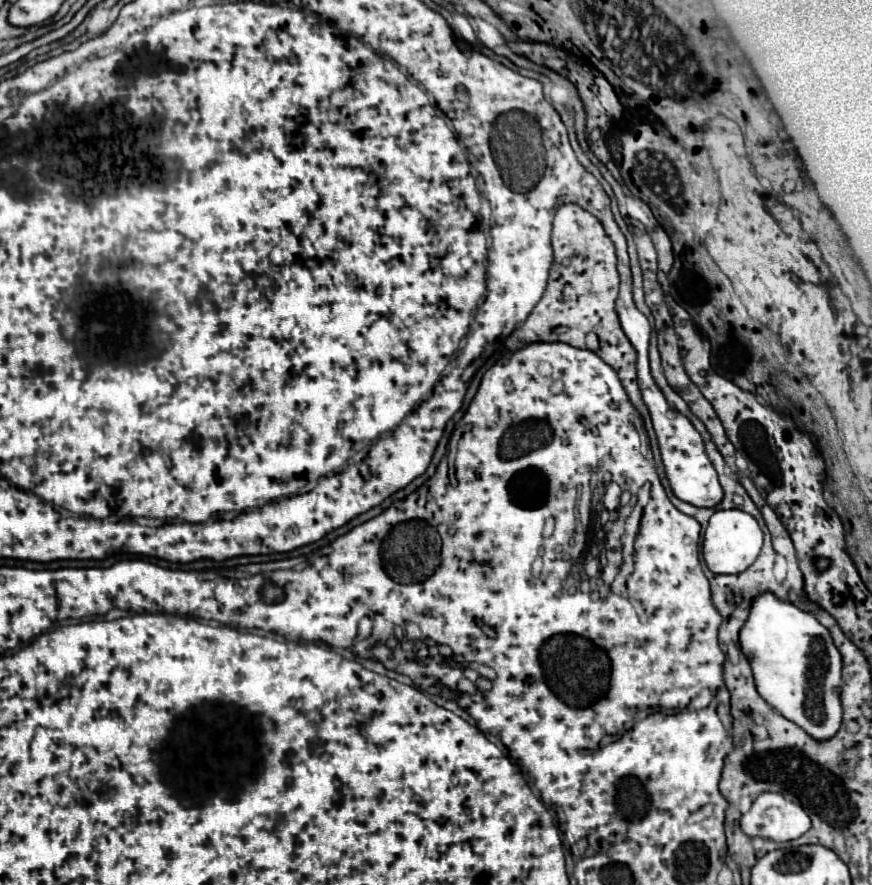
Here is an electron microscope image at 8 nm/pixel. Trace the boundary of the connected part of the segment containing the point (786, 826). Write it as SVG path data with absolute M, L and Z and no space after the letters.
M764 792L740 818L740 826L752 838L760 836L774 842L790 842L810 828L810 818L802 806L786 800L782 794Z

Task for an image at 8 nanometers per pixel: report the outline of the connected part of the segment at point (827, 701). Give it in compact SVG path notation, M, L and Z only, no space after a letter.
M760 594L752 602L750 616L740 630L740 646L748 656L758 694L786 720L800 726L808 736L818 742L834 738L842 724L842 702L840 702L840 684L842 684L842 656L832 642L830 632L810 614L794 604L778 600L774 594Z

